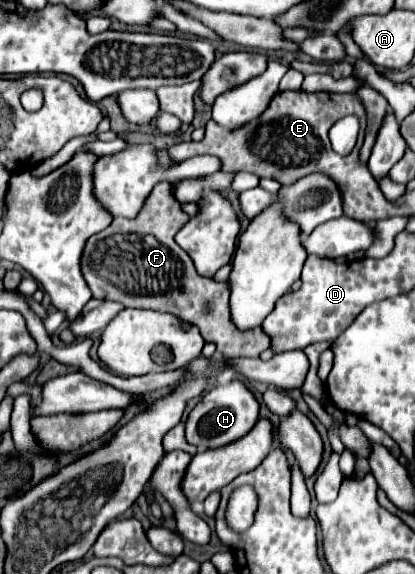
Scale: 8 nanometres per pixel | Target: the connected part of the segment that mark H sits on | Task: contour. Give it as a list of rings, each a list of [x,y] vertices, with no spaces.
[[[232,379],[228,383],[218,385],[208,395],[202,397],[202,401],[192,409],[192,413],[186,419],[186,441],[196,445],[198,451],[206,449],[218,449],[226,447],[240,437],[244,437],[258,421],[258,401],[254,395],[246,389],[246,385],[238,379]]]

